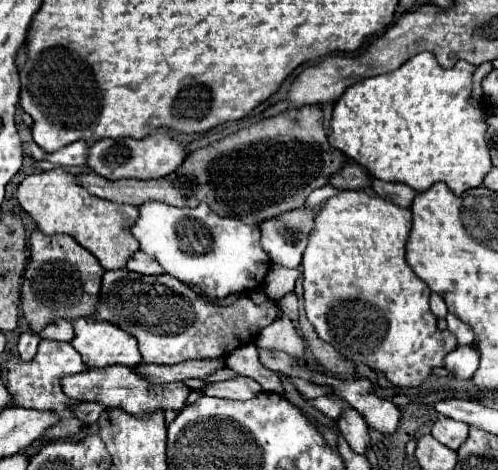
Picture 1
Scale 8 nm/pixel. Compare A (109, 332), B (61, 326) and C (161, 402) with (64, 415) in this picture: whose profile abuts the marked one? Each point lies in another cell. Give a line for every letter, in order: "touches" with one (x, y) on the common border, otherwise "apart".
A: touches (79, 354)
B: touches (56, 339)
C: touches (63, 390)

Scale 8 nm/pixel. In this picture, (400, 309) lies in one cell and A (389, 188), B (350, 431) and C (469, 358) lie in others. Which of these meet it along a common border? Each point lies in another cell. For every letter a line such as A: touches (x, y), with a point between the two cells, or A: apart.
A: touches (389, 200)
B: apart
C: touches (447, 354)

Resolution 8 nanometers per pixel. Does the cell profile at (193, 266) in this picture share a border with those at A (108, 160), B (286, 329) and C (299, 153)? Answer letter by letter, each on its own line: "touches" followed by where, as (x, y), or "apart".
A: apart
B: apart
C: touches (198, 205)

